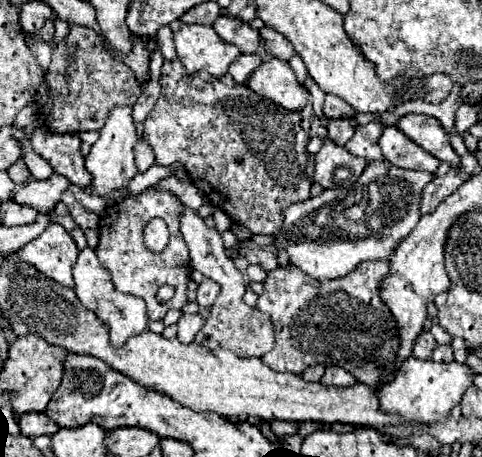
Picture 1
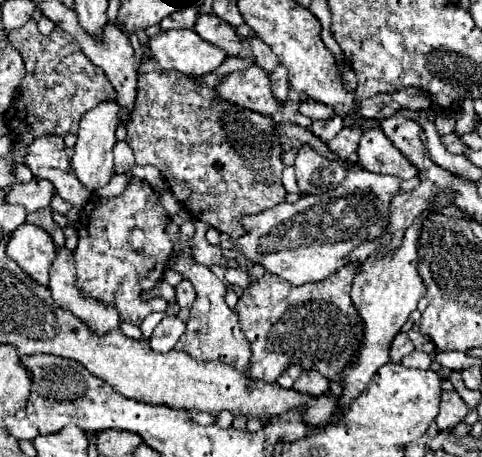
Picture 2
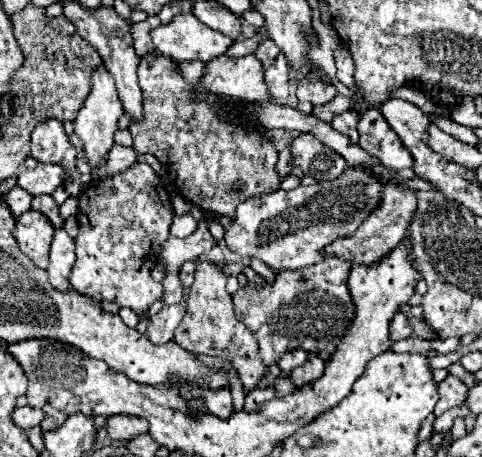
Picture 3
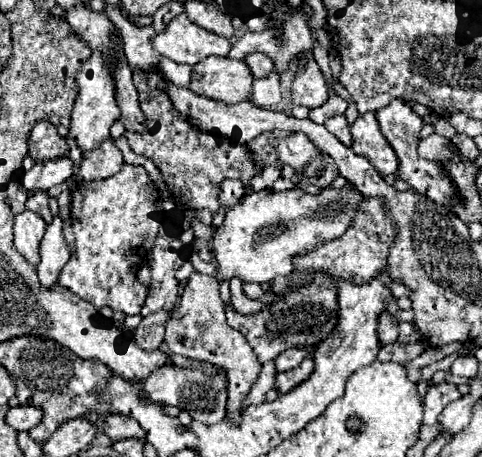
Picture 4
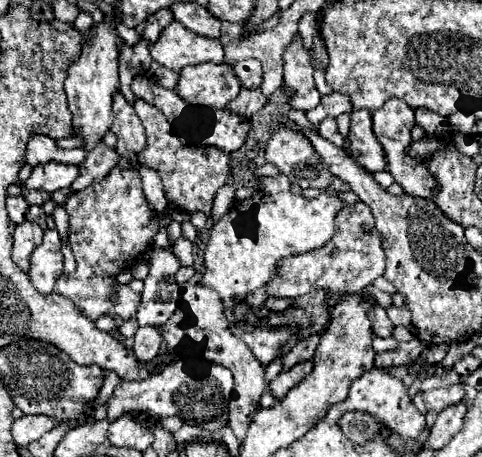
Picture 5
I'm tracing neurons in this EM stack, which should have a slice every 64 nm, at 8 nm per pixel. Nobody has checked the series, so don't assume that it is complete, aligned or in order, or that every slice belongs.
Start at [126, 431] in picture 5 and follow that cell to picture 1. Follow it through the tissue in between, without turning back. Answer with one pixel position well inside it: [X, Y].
[130, 445]

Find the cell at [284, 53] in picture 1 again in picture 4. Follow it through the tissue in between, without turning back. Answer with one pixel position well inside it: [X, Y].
[262, 66]

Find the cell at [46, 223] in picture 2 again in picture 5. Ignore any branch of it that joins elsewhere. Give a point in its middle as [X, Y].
[36, 214]

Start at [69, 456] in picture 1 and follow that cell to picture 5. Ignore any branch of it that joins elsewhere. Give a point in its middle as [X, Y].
[79, 444]

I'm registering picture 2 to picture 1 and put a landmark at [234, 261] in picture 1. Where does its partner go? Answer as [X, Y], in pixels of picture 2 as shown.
[213, 266]

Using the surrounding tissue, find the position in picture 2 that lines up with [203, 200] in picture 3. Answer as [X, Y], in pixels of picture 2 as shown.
[202, 213]

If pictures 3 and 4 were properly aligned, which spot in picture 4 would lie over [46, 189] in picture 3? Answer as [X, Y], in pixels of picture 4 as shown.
[39, 191]

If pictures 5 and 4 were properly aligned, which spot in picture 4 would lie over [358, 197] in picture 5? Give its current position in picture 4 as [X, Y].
[363, 196]

